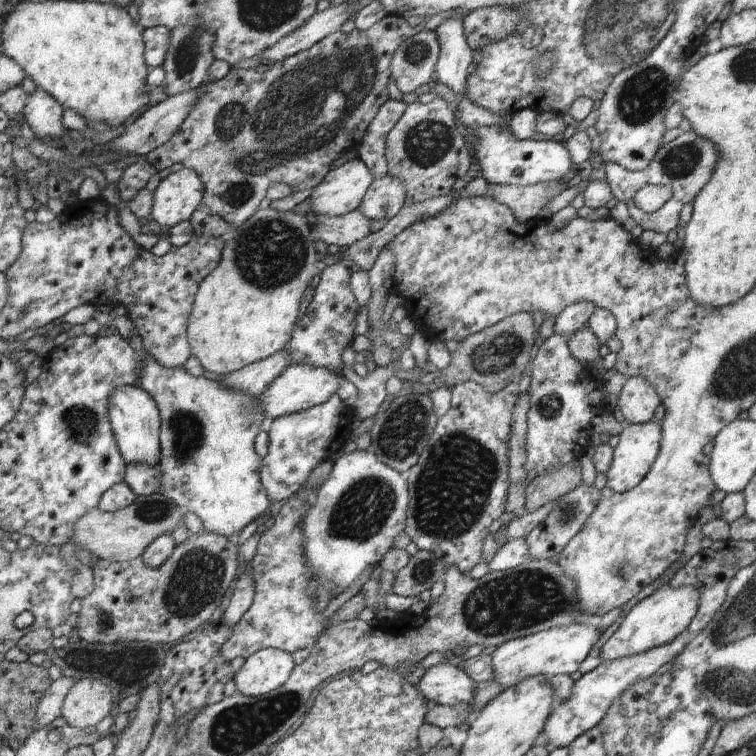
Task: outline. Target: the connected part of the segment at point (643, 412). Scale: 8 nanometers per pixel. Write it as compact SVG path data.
M632 376L624 380L616 402L624 424L654 420L653 410L660 404L655 389L644 379Z

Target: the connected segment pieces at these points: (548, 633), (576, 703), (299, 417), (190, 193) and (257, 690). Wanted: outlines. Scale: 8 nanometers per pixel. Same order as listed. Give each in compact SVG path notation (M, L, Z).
M575 623L566 627L551 627L526 637L511 639L498 646L492 653L494 680L503 688L508 688L538 674L547 674L548 677L554 674L569 675L577 670L587 654L595 652L602 638L597 628L592 625Z
M683 633L674 636L665 644L651 647L639 654L634 654L620 659L601 661L593 670L581 675L571 688L570 697L561 699L553 713L544 723L543 734L539 738L542 746L549 748L567 747L581 733L593 728L602 720L607 707L614 698L622 693L631 683L643 680L660 669L665 663L672 660L685 648L687 644Z
M334 394L326 403L315 408L273 420L267 432L269 451L262 462L262 481L266 486L268 497L272 503L290 499L303 486L309 473L314 468L321 465L323 461L333 458L333 454L354 436L353 431L351 431L353 416L356 416L354 407L347 406L337 394Z
M183 166L165 177L156 188L151 218L169 229L189 221L202 205L204 193L200 174Z
M267 647L246 659L233 681L244 695L260 697L287 684L295 667L292 654Z

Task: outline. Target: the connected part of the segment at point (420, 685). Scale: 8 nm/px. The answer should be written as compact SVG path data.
M442 661L426 669L415 685L420 695L437 705L472 703L475 681L452 662Z

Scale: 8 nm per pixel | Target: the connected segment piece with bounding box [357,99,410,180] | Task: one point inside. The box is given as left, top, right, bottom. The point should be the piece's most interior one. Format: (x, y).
(372, 149)

